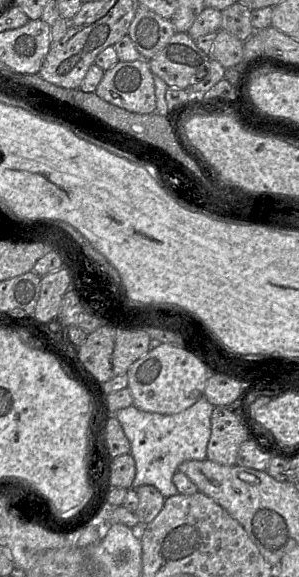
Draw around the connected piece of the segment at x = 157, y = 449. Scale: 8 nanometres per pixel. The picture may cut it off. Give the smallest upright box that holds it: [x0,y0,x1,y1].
[113,396,214,498]

